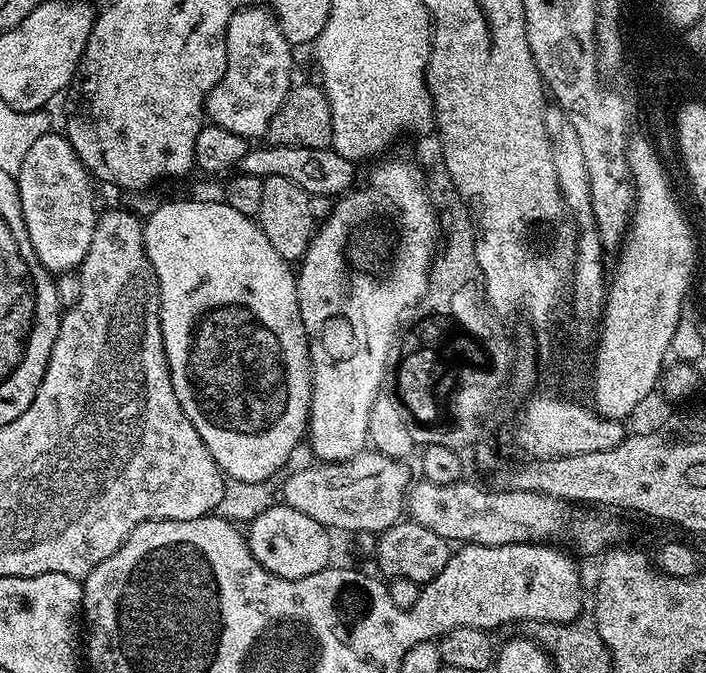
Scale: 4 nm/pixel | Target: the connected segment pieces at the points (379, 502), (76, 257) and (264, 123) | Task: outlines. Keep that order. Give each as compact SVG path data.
M375 450L362 451L353 460L316 462L289 475L284 488L282 484L282 500L294 510L302 510L310 518L314 518L314 522L318 522L323 528L341 528L344 532L356 532L355 534L379 534L405 515L406 497L410 487L406 465L408 464L403 459L396 460Z
M53 130L46 133L34 146L30 146L26 158L22 161L22 170L15 176L18 194L21 198L22 218L25 219L26 230L38 262L51 274L70 272L79 269L86 258L86 250L90 250L90 238L94 238L94 230L98 219L98 207L92 197L93 177L84 169L84 163L78 158L74 146L70 146L67 135Z
M267 7L239 8L228 23L226 74L222 74L218 86L210 90L207 119L245 138L263 137L289 88L293 87L292 52L293 45L289 44L276 16Z

